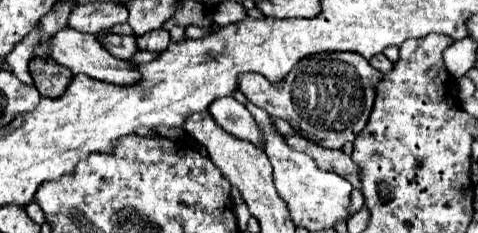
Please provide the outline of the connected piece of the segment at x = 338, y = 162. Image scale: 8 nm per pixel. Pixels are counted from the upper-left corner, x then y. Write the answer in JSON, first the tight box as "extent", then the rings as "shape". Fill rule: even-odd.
{"extent":[284,134,360,188],"shape":[[[290,134],[284,136],[284,140],[288,142],[288,146],[292,146],[294,150],[300,150],[304,154],[308,154],[310,158],[314,158],[316,166],[320,166],[320,170],[328,170],[334,174],[340,174],[342,178],[346,178],[348,182],[352,182],[354,188],[360,188],[360,178],[358,178],[358,166],[352,162],[350,156],[346,156],[342,150],[328,150],[322,146],[316,146],[314,142],[308,142],[306,138],[302,138],[300,134]]]}

